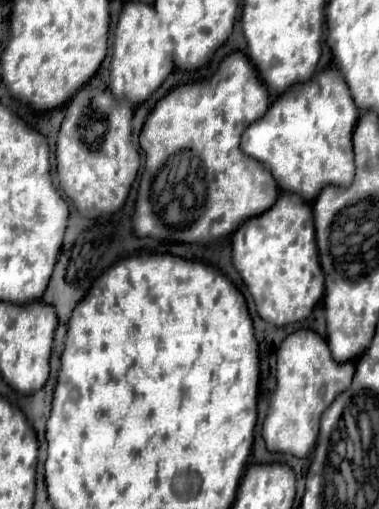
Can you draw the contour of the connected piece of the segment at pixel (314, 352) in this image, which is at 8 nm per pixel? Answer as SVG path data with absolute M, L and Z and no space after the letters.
M298 329L290 333L278 349L278 385L270 397L270 409L262 431L268 449L306 457L316 443L322 413L340 391L348 389L352 375L354 363L334 361L326 339L322 339L316 331Z

